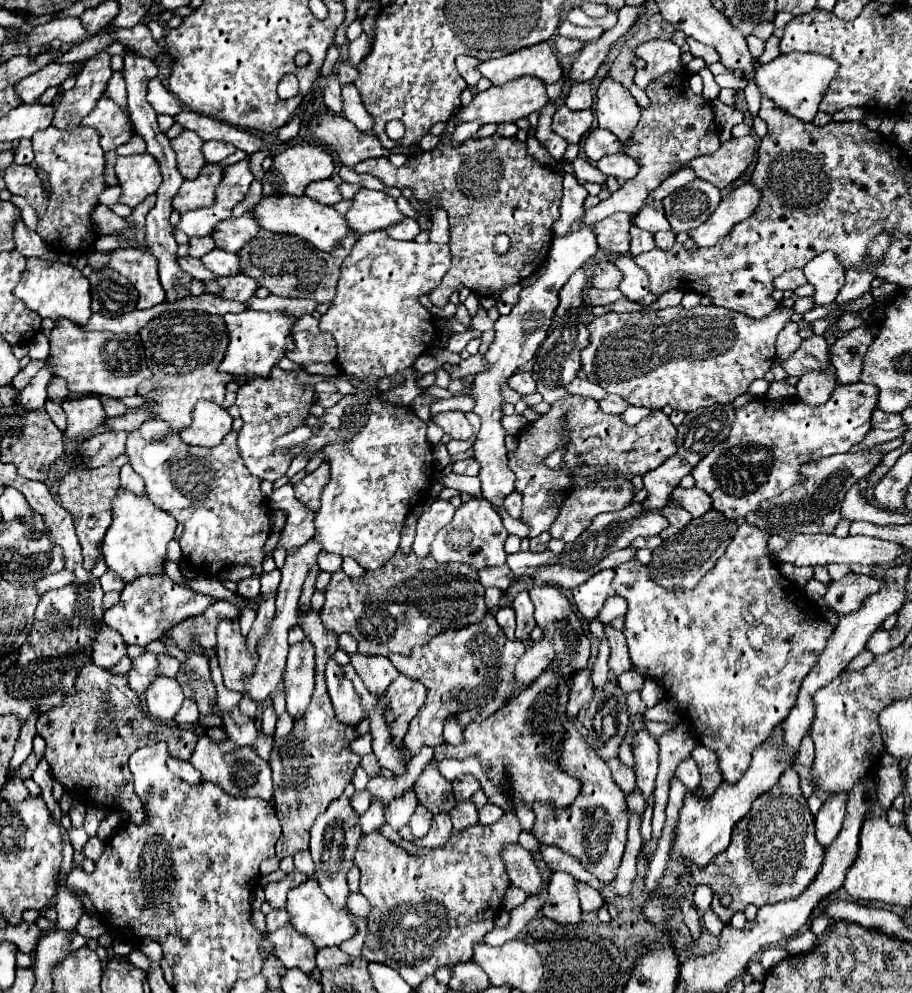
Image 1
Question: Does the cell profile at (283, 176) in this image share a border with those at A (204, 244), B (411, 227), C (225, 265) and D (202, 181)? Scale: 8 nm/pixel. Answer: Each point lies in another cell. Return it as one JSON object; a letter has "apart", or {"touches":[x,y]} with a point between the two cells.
{"A":"apart","B":"apart","C":"apart","D":"apart"}

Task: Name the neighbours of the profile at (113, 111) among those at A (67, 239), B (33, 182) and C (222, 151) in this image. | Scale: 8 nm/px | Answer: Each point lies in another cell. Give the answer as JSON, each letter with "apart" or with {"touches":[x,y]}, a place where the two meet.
{"A":{"touches":[97,133]},"B":"apart","C":"apart"}

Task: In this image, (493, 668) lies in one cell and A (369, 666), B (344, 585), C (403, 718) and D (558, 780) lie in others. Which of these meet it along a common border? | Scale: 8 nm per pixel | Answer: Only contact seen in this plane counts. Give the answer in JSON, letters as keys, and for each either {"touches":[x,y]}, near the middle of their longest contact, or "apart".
{"A":{"touches":[393,664]},"B":{"touches":[437,634]},"C":{"touches":[421,706]},"D":{"touches":[490,715]}}

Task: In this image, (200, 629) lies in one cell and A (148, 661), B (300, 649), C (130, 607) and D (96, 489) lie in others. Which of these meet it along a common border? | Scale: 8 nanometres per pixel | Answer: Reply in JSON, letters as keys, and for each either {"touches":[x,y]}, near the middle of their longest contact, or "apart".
{"A":"apart","B":"apart","C":{"touches":[187,618]},"D":"apart"}

